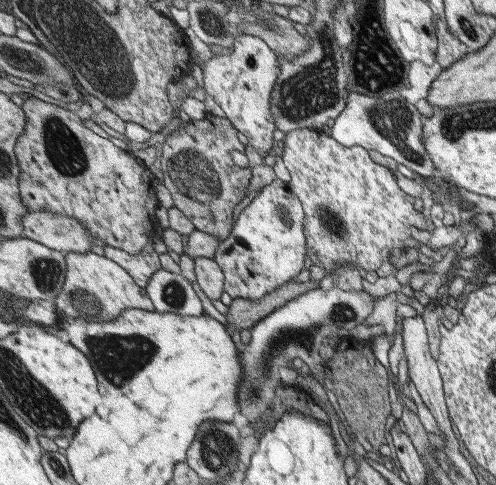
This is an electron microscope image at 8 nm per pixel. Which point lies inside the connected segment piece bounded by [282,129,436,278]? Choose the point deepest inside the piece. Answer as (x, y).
(356, 214)

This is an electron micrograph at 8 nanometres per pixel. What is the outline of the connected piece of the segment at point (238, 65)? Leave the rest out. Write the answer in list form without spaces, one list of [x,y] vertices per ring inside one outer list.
[[[243,33],[235,38],[231,54],[216,55],[204,62],[204,89],[234,127],[250,139],[252,146],[265,157],[277,144],[274,136],[279,128],[273,112],[273,94],[283,71],[281,57],[258,36]]]

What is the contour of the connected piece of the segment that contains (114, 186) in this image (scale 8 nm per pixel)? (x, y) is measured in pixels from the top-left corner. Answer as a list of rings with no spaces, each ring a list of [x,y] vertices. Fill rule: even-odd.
[[[36,97],[28,100],[23,109],[28,112],[28,129],[17,146],[19,164],[30,182],[40,182],[21,184],[30,211],[36,210],[34,190],[48,202],[48,206],[52,204],[52,208],[64,210],[60,206],[66,206],[68,212],[74,212],[72,208],[76,206],[78,212],[86,216],[80,220],[95,237],[130,253],[142,253],[161,235],[156,182],[152,182],[149,168],[130,150],[123,150],[112,140],[90,130],[76,111]]]

